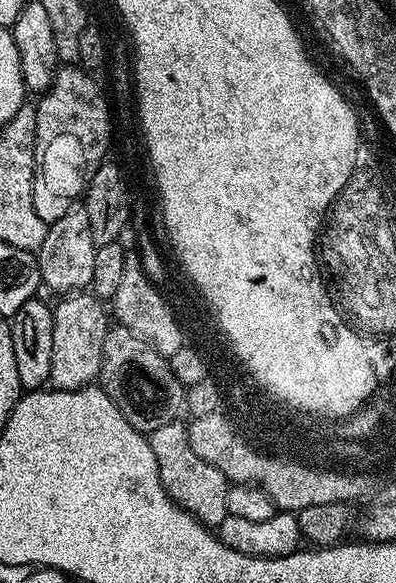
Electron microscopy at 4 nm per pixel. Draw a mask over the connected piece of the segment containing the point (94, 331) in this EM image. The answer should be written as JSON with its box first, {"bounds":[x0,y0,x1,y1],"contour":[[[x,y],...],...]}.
{"bounds":[49,292,108,390],"contour":[[[75,292],[72,294],[65,295],[61,299],[62,303],[59,306],[53,307],[54,312],[54,327],[52,328],[52,372],[50,373],[49,385],[55,390],[80,390],[84,386],[91,385],[101,375],[102,372],[102,357],[104,356],[104,336],[108,329],[108,321],[106,322],[106,314],[108,318],[108,310],[106,310],[101,301],[95,298],[93,293],[90,292]]]}

